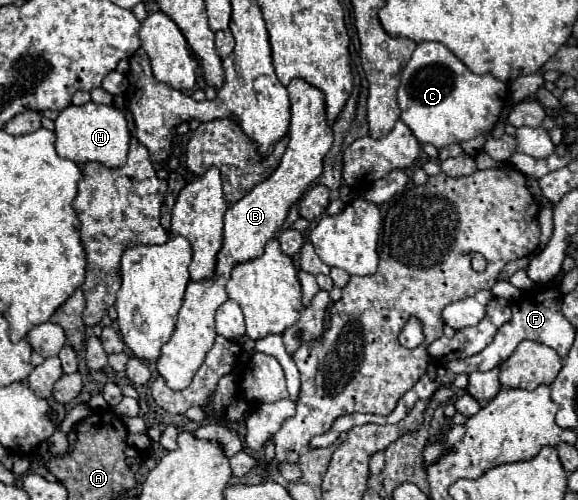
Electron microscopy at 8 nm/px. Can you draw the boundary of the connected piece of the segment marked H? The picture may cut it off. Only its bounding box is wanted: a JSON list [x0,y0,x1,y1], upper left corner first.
[55,102,131,168]

